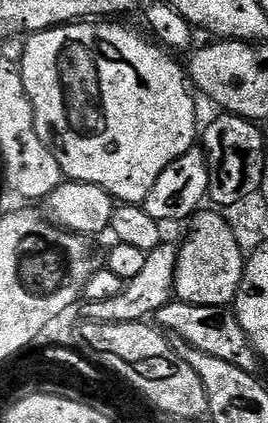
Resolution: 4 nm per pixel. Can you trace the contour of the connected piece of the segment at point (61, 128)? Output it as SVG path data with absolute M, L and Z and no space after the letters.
M84 20L72 22L66 26L56 26L54 30L42 30L37 40L27 40L24 44L24 58L17 63L19 75L25 84L25 92L29 96L29 104L33 108L33 120L37 128L37 136L49 149L55 151L57 164L61 164L64 179L85 184L97 184L97 188L105 188L116 203L142 204L153 192L153 184L157 184L157 176L173 164L181 156L185 156L197 142L197 135L201 130L201 121L195 115L195 98L184 67L174 62L172 55L162 45L142 38L123 26L113 26L109 20Z

